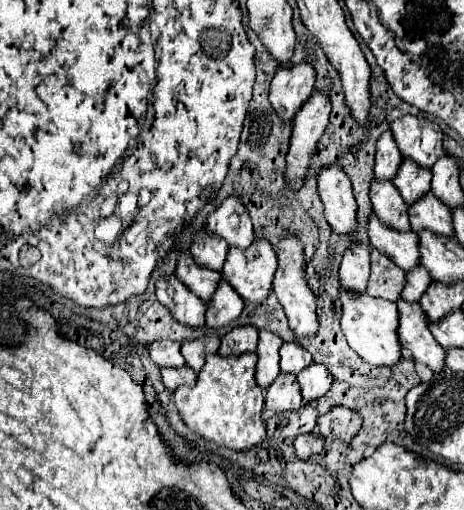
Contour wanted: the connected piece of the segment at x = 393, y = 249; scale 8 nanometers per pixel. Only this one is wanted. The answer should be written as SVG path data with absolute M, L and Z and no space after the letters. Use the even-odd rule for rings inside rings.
M372 212L368 218L368 238L372 248L398 264L402 270L418 266L418 252L416 252L416 234L412 232L398 232L376 218Z

